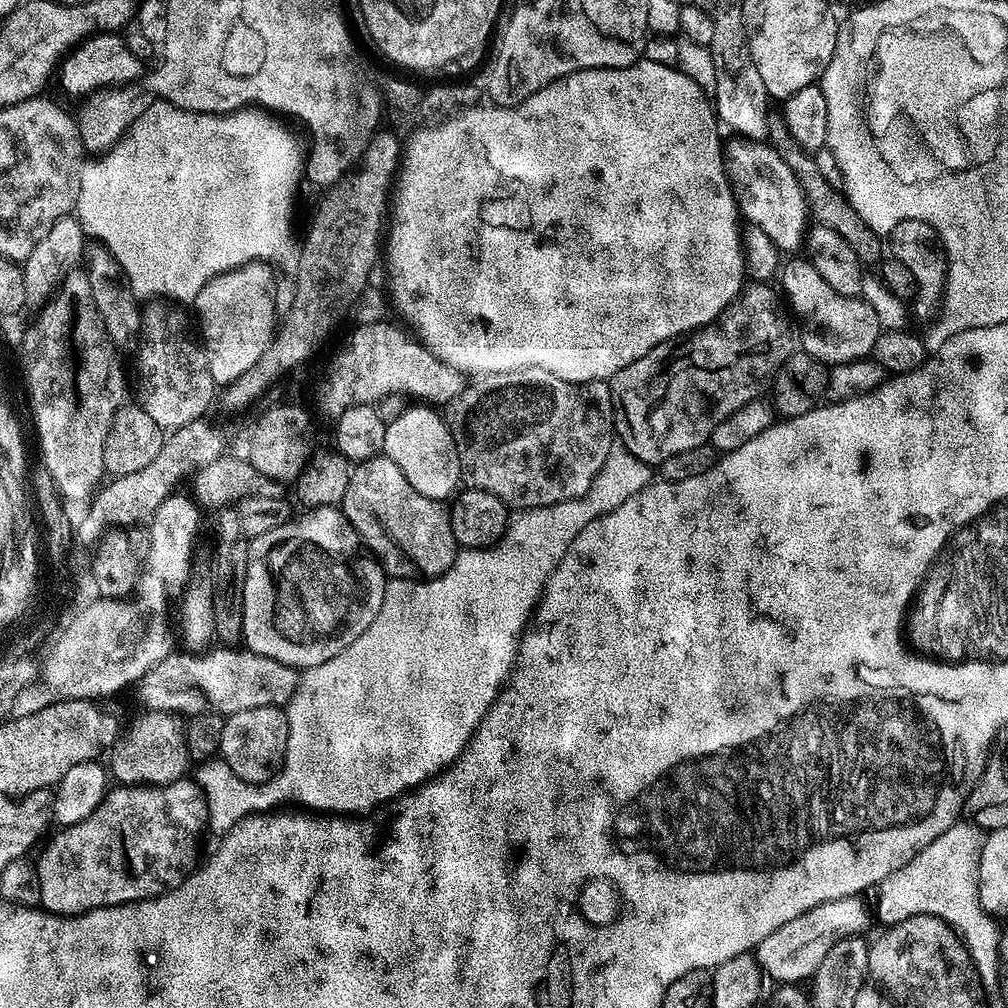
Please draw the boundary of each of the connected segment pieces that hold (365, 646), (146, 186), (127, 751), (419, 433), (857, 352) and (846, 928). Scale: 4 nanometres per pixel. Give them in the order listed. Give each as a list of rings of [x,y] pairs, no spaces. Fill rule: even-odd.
[[[613,446],[587,495],[580,500],[558,502],[554,506],[525,508],[517,511],[509,519],[508,529],[505,530],[502,539],[490,548],[479,549],[478,556],[480,556],[480,560],[476,560],[472,564],[472,568],[476,572],[468,572],[464,576],[463,570],[460,569],[461,565],[455,563],[450,566],[450,570],[446,570],[441,576],[417,580],[412,578],[389,579],[384,585],[382,610],[378,610],[378,618],[374,618],[374,622],[370,622],[370,630],[366,630],[366,634],[362,634],[362,638],[350,642],[350,646],[346,646],[346,650],[342,654],[334,654],[334,658],[330,658],[330,662],[322,662],[318,667],[309,668],[303,673],[300,689],[296,691],[296,695],[293,696],[291,702],[286,705],[288,713],[286,758],[280,768],[280,773],[273,780],[267,780],[265,784],[242,782],[242,778],[238,778],[238,774],[230,771],[226,766],[226,762],[219,758],[203,761],[197,767],[200,769],[194,773],[194,779],[200,785],[200,789],[204,791],[204,797],[208,803],[211,831],[227,834],[238,824],[255,817],[257,814],[271,813],[268,811],[271,808],[278,807],[279,804],[305,804],[308,808],[317,808],[320,811],[317,813],[320,814],[339,814],[344,818],[360,818],[365,815],[363,812],[368,812],[371,808],[378,807],[379,804],[390,803],[389,805],[391,805],[393,802],[399,801],[409,790],[416,790],[428,784],[433,778],[439,777],[442,770],[456,764],[461,755],[468,751],[473,737],[477,734],[477,729],[487,719],[496,700],[499,699],[501,692],[504,691],[508,681],[511,680],[520,654],[522,641],[533,623],[534,613],[537,611],[541,597],[548,587],[548,579],[554,574],[554,570],[562,562],[562,558],[566,558],[574,538],[578,538],[578,534],[582,534],[582,530],[586,530],[586,526],[590,526],[590,522],[594,522],[594,518],[622,506],[622,502],[626,502],[626,498],[634,498],[634,494],[638,494],[646,485],[653,483],[654,476],[652,476],[652,472],[653,469],[649,465],[644,464],[636,456],[630,454],[627,448]]]
[[[156,98],[153,99],[150,107],[142,110],[138,122],[130,126],[130,130],[123,139],[101,159],[105,159],[101,164],[89,163],[85,167],[80,179],[74,215],[84,227],[85,237],[92,239],[93,236],[94,239],[104,243],[103,251],[111,257],[115,267],[122,273],[126,287],[133,297],[143,301],[142,299],[148,300],[151,296],[165,296],[168,300],[192,302],[212,278],[226,274],[235,268],[241,268],[243,264],[267,262],[277,269],[278,267],[285,268],[288,274],[294,274],[300,269],[302,250],[292,241],[292,228],[288,222],[288,215],[292,212],[292,194],[296,190],[300,176],[302,178],[302,150],[300,152],[291,134],[286,129],[280,128],[279,122],[281,123],[279,119],[260,110],[241,110],[233,114],[190,112]]]
[[[147,711],[146,716],[142,717],[123,738],[116,741],[110,749],[110,757],[112,756],[112,766],[110,764],[110,776],[117,785],[120,786],[161,786],[172,784],[175,780],[185,779],[184,772],[190,767],[188,751],[186,750],[186,742],[184,741],[184,733],[182,724],[175,715],[166,712]]]
[[[416,406],[416,409],[407,410],[400,418],[390,422],[383,455],[388,456],[390,462],[394,462],[394,466],[406,474],[406,482],[410,482],[418,494],[444,502],[461,487],[462,469],[447,419],[436,412],[439,411],[432,406]]]
[[[794,256],[787,259],[780,271],[781,291],[786,292],[791,311],[802,318],[804,332],[800,338],[801,349],[825,366],[845,364],[869,357],[877,338],[883,331],[878,317],[870,304],[859,297],[838,294],[831,289],[818,270],[806,258]]]
[[[847,896],[822,902],[806,910],[806,914],[798,914],[798,918],[790,918],[790,922],[778,926],[774,934],[762,938],[762,942],[758,942],[754,949],[754,960],[761,973],[767,979],[769,976],[770,979],[776,980],[777,985],[811,981],[818,966],[822,966],[822,958],[826,958],[826,953],[830,946],[834,946],[834,942],[865,931],[863,928],[868,924],[868,916],[864,913],[862,901],[860,896]]]

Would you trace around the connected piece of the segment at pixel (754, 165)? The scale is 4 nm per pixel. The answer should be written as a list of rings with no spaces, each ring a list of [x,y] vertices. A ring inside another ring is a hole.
[[[742,138],[727,141],[726,166],[747,223],[760,228],[781,253],[799,253],[806,244],[810,213],[802,186],[798,178],[794,178],[794,170],[790,170],[770,146],[749,144]]]

